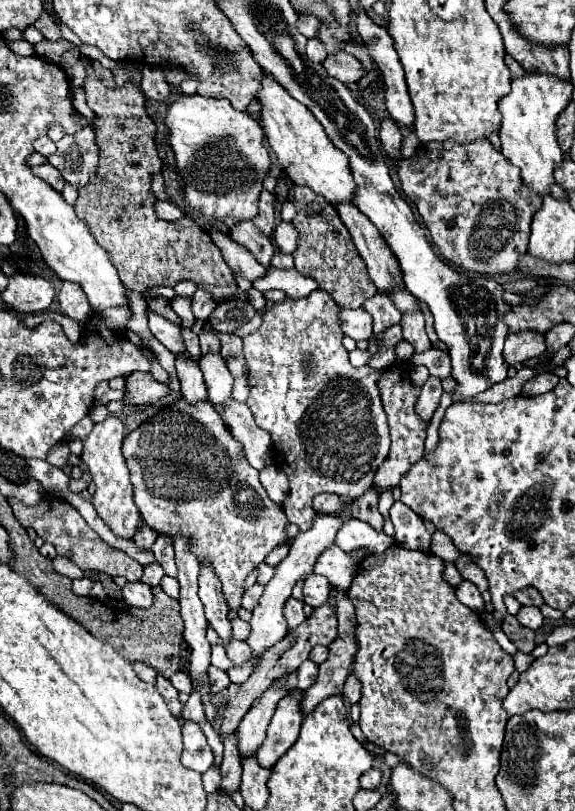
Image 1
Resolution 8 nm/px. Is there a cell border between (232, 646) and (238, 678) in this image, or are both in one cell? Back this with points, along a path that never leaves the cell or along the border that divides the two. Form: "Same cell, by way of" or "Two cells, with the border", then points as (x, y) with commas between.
Two cells, with the border (234, 667), (242, 666), (243, 664), (251, 662)

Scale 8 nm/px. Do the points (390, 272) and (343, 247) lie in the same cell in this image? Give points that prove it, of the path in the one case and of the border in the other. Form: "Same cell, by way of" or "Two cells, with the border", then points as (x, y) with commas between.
Two cells, with the border (336, 207), (339, 218), (347, 227), (356, 251), (359, 252), (359, 256), (364, 260), (369, 278), (371, 278), (372, 283), (375, 283), (378, 293)

